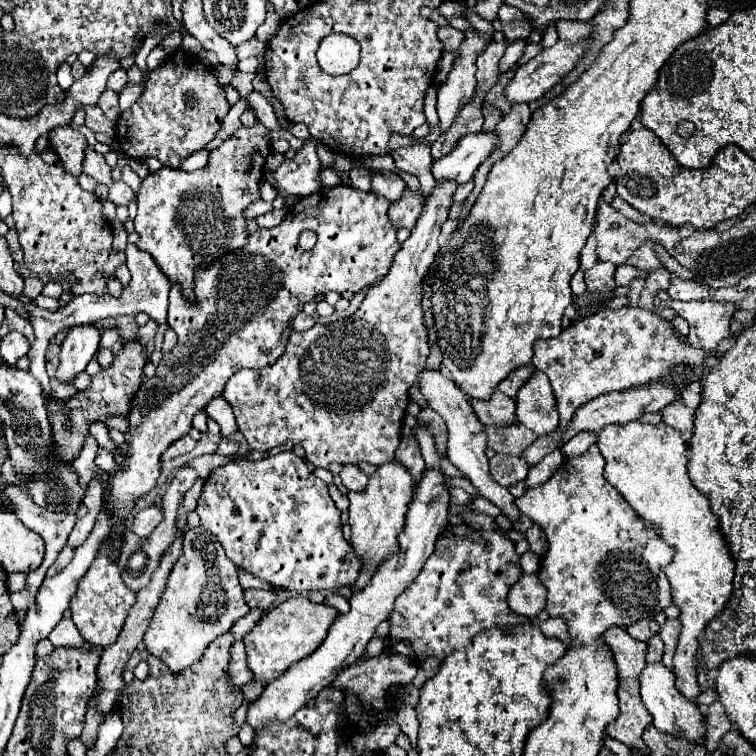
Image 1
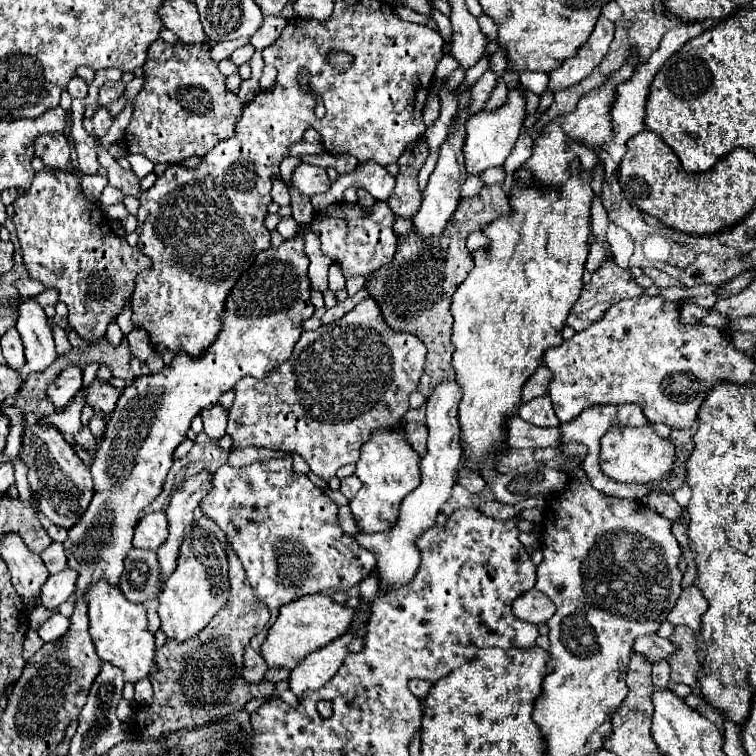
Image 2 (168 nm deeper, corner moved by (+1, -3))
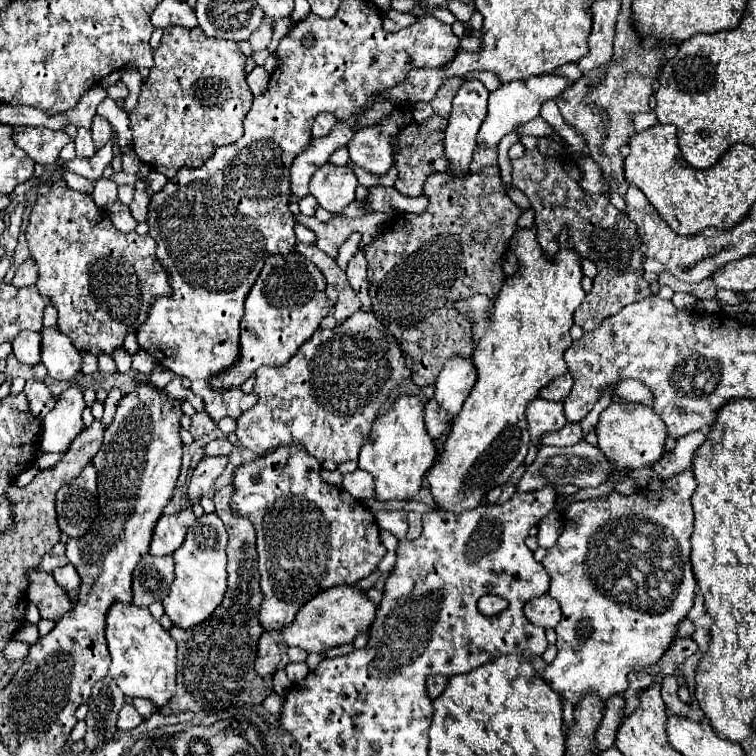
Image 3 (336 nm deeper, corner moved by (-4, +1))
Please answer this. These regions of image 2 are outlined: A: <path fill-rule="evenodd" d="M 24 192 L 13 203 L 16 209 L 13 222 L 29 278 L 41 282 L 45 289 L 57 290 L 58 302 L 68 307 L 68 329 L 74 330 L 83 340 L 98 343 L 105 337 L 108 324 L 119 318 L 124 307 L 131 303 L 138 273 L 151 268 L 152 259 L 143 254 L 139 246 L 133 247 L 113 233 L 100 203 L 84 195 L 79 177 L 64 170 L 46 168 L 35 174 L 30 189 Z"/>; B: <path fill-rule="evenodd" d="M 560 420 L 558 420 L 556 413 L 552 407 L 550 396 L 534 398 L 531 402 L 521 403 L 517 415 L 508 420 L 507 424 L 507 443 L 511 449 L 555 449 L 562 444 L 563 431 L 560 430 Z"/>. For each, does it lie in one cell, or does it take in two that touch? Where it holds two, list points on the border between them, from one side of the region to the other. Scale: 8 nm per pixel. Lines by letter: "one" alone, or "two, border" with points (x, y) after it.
A: one
B: two, border (517, 415), (533, 425), (558, 427)

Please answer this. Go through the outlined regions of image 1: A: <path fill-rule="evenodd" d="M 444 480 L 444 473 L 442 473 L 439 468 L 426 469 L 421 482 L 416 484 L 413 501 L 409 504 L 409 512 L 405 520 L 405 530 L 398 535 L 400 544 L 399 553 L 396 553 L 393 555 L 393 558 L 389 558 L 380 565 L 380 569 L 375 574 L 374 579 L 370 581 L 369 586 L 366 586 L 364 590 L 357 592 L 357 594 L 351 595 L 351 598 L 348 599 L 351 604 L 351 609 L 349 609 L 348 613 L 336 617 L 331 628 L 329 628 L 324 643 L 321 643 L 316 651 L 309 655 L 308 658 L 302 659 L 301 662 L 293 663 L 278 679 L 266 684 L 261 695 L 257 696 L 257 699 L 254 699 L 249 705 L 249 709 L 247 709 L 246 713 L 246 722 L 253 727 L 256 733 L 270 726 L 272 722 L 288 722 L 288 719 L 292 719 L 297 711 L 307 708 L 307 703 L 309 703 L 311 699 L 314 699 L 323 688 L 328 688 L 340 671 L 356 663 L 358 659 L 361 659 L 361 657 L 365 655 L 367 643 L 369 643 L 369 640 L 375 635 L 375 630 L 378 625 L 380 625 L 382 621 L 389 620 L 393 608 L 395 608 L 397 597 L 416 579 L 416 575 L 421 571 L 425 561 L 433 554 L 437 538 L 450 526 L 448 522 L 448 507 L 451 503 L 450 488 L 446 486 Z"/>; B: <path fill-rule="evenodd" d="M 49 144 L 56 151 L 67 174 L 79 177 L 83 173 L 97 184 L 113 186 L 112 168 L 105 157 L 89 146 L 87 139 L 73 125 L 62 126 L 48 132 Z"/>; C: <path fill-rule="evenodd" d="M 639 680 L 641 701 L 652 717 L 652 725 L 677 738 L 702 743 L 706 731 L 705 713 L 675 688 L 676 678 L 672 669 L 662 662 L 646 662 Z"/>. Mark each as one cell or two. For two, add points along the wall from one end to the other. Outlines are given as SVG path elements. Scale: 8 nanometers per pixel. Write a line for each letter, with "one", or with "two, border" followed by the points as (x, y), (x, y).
A: one
B: two, border (89, 146), (84, 152), (82, 160), (83, 172)
C: one

